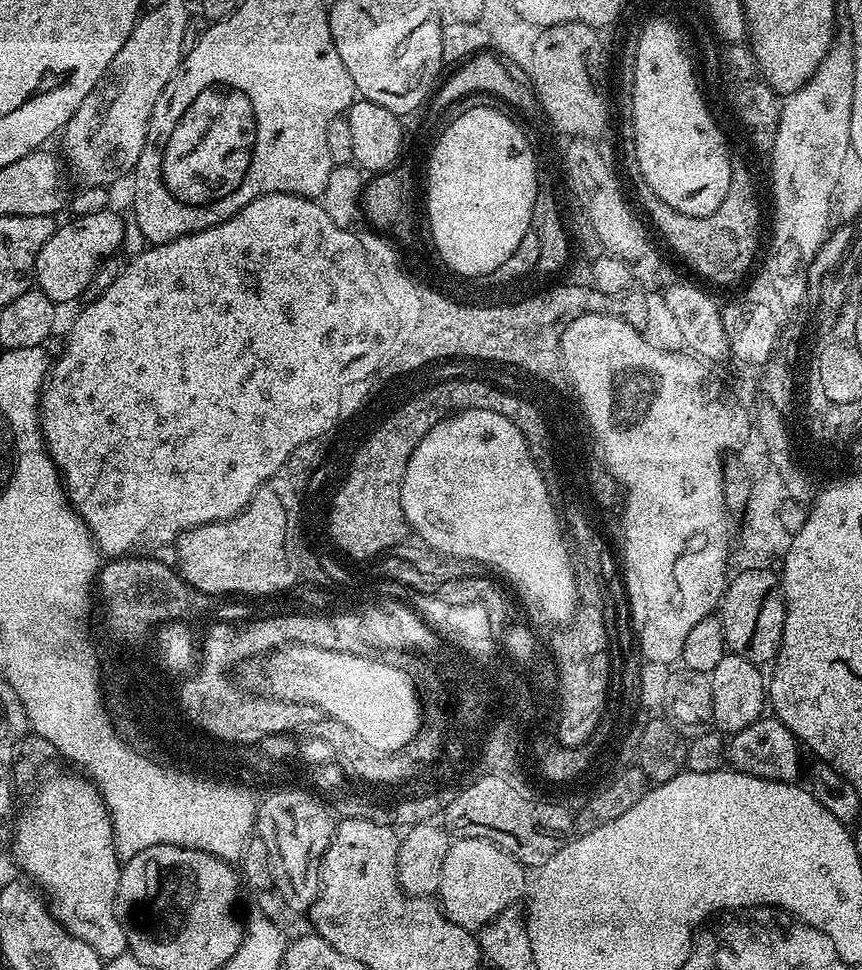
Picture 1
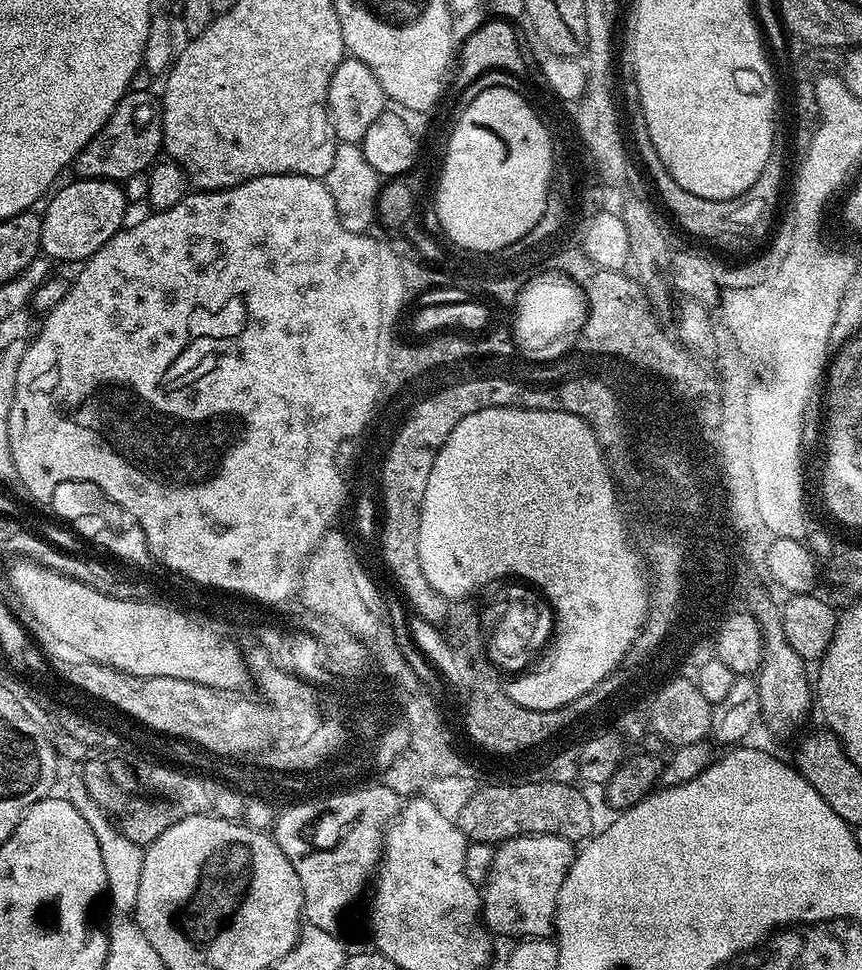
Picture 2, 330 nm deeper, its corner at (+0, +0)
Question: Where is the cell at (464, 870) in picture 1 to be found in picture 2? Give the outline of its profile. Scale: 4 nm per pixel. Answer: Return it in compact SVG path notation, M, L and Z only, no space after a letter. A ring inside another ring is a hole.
M515 836L513 840L503 841L492 853L492 865L489 868L488 879L482 885L482 920L489 932L500 936L516 936L515 938L548 938L554 932L554 917L556 903L558 902L558 890L562 890L562 882L570 870L572 860L576 857L577 849L573 841L561 836Z

